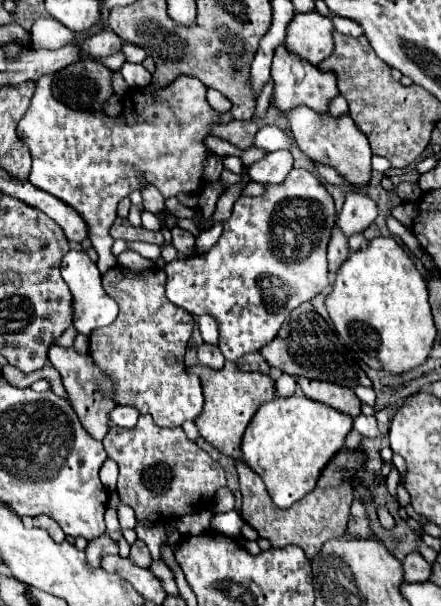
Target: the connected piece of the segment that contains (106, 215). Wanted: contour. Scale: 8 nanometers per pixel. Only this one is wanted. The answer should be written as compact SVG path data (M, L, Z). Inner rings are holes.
M179 74L179 78L175 78L165 88L153 84L139 90L129 88L123 96L123 112L115 118L103 112L79 112L79 110L65 108L61 102L57 102L51 96L51 90L47 88L47 76L43 76L35 82L31 104L25 116L19 120L17 134L25 142L33 158L29 182L57 196L59 200L63 200L65 204L69 204L79 212L79 216L87 224L89 240L93 242L93 248L99 254L97 268L101 272L107 272L117 264L117 260L111 254L113 238L109 234L109 228L117 217L118 203L123 198L127 198L133 190L141 190L143 184L155 186L165 198L177 196L181 192L199 194L203 186L203 162L209 156L205 138L211 134L211 126L227 124L231 120L233 118L229 112L217 114L209 106L207 86L201 80L183 74Z

